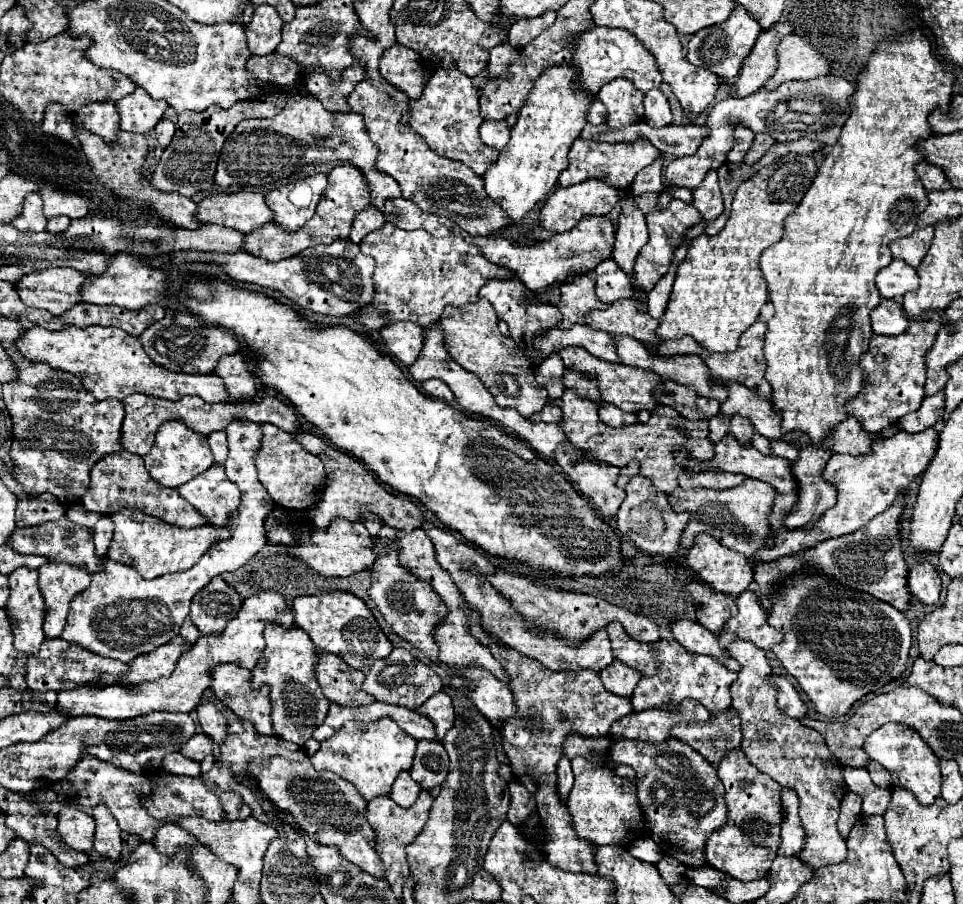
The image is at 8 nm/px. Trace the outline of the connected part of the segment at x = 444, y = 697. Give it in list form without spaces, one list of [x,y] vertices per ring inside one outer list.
[[[441,691],[437,695],[433,695],[431,699],[427,699],[419,709],[417,709],[423,717],[427,717],[433,725],[435,725],[435,733],[437,733],[437,741],[443,741],[445,733],[453,727],[455,723],[455,711],[453,711],[453,701],[451,697]]]

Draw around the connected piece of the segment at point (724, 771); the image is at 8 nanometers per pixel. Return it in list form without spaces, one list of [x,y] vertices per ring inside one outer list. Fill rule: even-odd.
[[[741,749],[729,751],[727,759],[719,763],[717,773],[721,783],[725,785],[729,817],[725,827],[715,831],[715,835],[707,839],[707,863],[739,881],[763,879],[779,847],[779,829],[783,821],[779,783],[763,775],[761,771],[755,771]]]

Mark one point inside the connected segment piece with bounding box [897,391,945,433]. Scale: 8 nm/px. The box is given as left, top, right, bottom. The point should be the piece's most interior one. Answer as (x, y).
(931, 410)

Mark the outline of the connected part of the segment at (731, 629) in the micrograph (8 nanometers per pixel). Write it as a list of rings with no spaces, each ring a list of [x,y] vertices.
[[[745,591],[743,595],[739,595],[737,597],[737,607],[739,607],[739,613],[735,617],[731,617],[723,625],[721,633],[717,635],[719,645],[725,651],[733,641],[753,641],[763,651],[781,643],[783,635],[779,635],[779,631],[769,627],[767,613],[761,607],[755,593]]]

